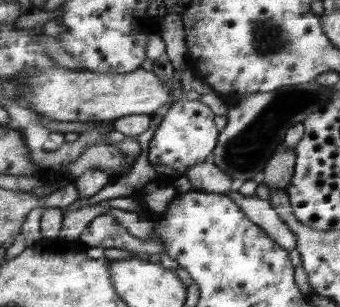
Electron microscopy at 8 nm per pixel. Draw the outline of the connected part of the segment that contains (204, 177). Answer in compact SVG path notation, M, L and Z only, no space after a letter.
M209 159L189 166L189 169L184 171L183 175L186 176L186 180L194 191L225 195L232 189L232 178L216 168Z

